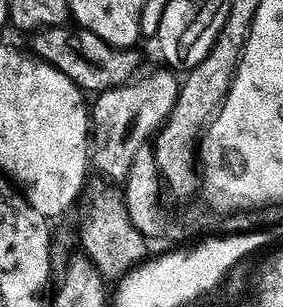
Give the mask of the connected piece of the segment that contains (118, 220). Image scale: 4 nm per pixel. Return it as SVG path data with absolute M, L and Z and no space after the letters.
M95 190L91 194L92 206L81 222L80 246L82 251L97 268L105 280L116 281L122 278L147 257L146 235L135 229L129 220L127 207L124 206L120 191Z

